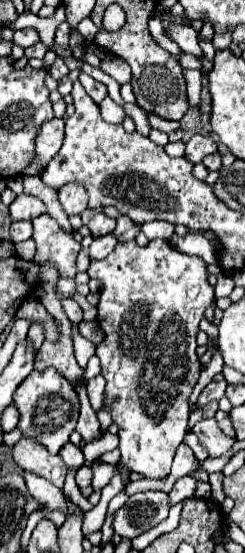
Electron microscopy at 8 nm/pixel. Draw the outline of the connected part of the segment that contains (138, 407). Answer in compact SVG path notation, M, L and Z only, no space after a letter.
M153 239L145 247L139 247L135 241L119 243L113 249L113 253L109 253L109 257L101 261L91 261L87 273L93 279L101 281L97 321L105 333L105 339L97 347L97 357L101 359L101 367L103 367L101 375L107 379L103 407L111 411L113 421L121 427L119 429L121 459L113 479L101 489L101 501L91 511L87 511L83 519L85 535L101 529L109 501L125 487L121 467L127 467L129 473L139 473L141 477L147 479L167 479L175 451L187 433L185 427L191 413L189 395L197 385L201 373L201 363L195 353L199 323L205 317L205 309L215 305L215 289L207 281L209 275L207 263L201 257L185 255L177 251L169 241L163 239Z

